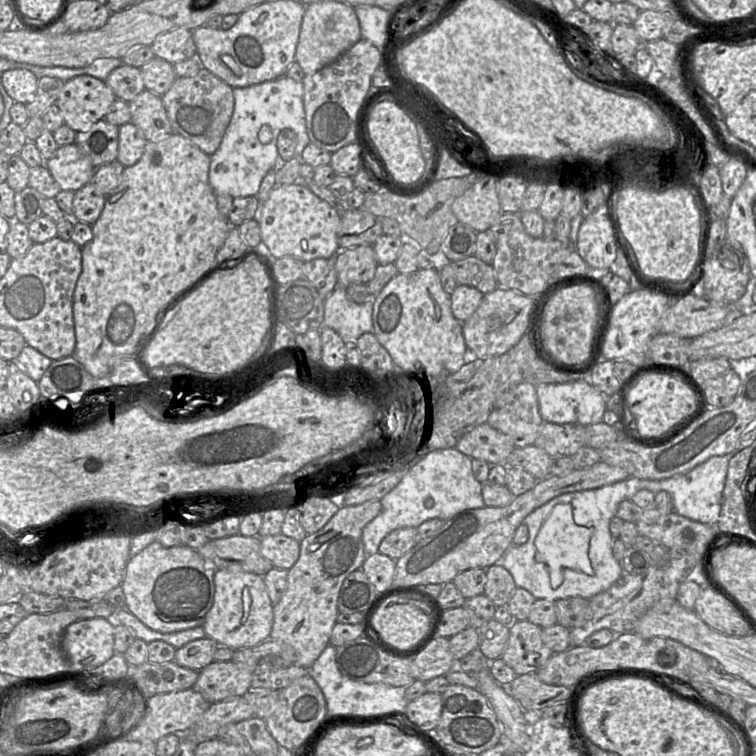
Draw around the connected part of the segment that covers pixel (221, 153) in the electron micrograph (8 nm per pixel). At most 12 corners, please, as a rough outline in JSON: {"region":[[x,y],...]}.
{"region":[[302,81],[233,88],[210,155],[216,195],[256,196],[279,165],[277,138],[310,143]]}

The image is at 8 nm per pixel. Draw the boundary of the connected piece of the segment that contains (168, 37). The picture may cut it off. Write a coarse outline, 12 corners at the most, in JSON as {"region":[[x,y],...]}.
{"region":[[192,30],[159,34],[154,55],[172,64],[197,58]]}

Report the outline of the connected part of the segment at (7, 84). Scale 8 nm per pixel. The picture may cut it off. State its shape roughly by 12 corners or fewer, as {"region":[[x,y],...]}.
{"region":[[27,69],[1,73],[2,84],[15,101],[35,98],[38,77]]}

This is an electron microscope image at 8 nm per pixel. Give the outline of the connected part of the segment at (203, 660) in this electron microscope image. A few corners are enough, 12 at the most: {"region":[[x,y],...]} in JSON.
{"region":[[209,637],[176,649],[174,662],[201,671],[214,661],[218,643]]}

